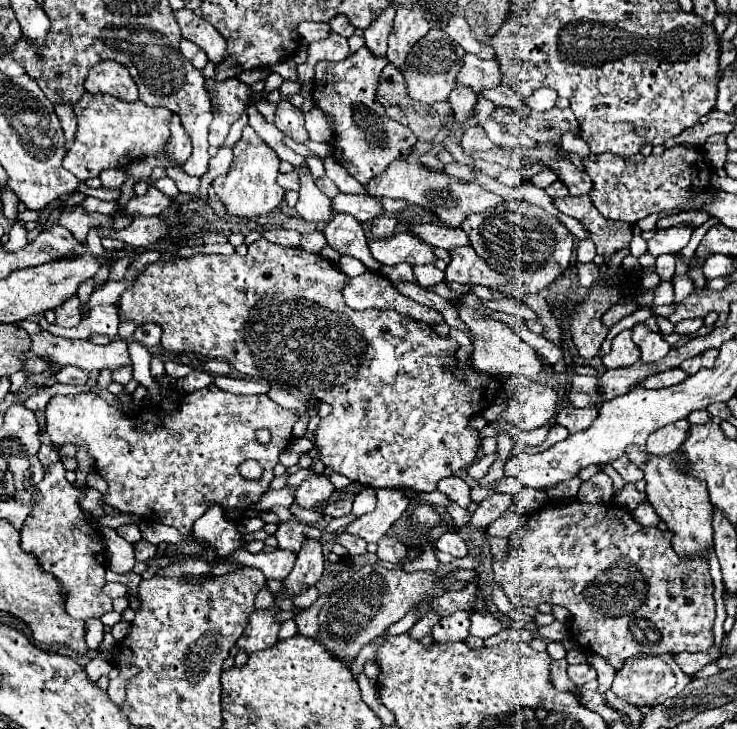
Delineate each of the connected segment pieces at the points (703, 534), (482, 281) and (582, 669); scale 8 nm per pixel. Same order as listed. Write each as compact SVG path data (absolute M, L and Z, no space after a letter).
M644 446L640 448L626 448L630 462L634 462L640 470L644 470L646 480L646 496L652 508L658 512L662 522L666 522L668 530L672 532L672 548L682 558L700 558L704 562L710 560L710 552L714 550L714 528L712 528L712 514L714 508L708 500L708 490L702 480L694 480L682 474L674 464L676 452L664 458L646 454Z
M470 246L450 250L452 262L446 268L446 282L462 282L462 284L478 284L490 290L502 288L510 284L510 276L502 276L494 272Z
M578 664L578 666L568 666L568 676L574 684L582 686L590 680L596 680L596 670L590 664Z

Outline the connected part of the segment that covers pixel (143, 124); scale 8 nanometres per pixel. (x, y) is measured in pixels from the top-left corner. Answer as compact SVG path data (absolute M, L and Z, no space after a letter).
M86 92L78 104L74 104L74 112L78 116L78 132L74 146L66 152L62 164L80 180L98 178L102 170L122 168L134 158L154 156L170 136L168 122L170 116L174 116L174 112L168 108L150 108L142 104L142 100L124 102L110 94L90 92Z

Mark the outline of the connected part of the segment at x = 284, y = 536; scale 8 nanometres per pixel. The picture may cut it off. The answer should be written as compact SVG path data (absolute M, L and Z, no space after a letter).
M348 514L348 516L344 516L344 518L334 518L326 528L314 528L314 526L310 526L310 524L300 522L300 520L280 522L274 536L276 536L276 540L278 540L278 548L280 548L280 550L290 550L290 552L298 554L300 548L302 548L302 544L304 544L308 538L320 540L324 534L342 530L342 528L344 528L346 524L350 524L352 520L356 520L354 514Z

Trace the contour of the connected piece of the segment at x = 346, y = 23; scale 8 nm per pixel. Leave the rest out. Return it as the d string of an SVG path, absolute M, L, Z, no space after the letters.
M336 16L334 20L330 20L330 28L336 32L336 34L340 34L340 36L344 36L344 38L350 38L352 34L354 34L354 26L350 24L350 20L346 20L346 16Z

